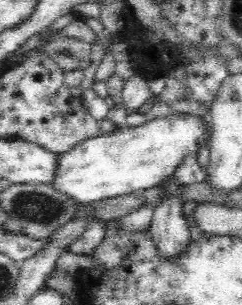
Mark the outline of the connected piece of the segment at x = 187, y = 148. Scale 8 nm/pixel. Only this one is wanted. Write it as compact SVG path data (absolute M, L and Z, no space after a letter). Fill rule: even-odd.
M170 113L169 116L150 117L141 126L115 128L109 134L96 136L80 142L72 151L58 155L59 166L52 184L57 190L68 194L81 205L87 202L96 202L103 199L112 199L127 193L144 191L160 186L167 178L173 176L177 167L185 162L188 156L197 156L197 151L209 142L205 140L205 124L199 116L191 114Z

